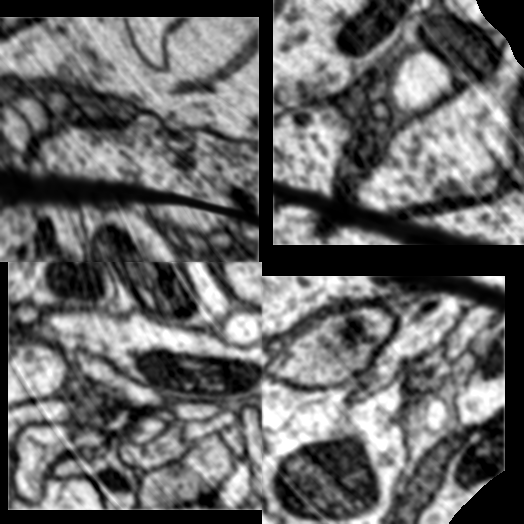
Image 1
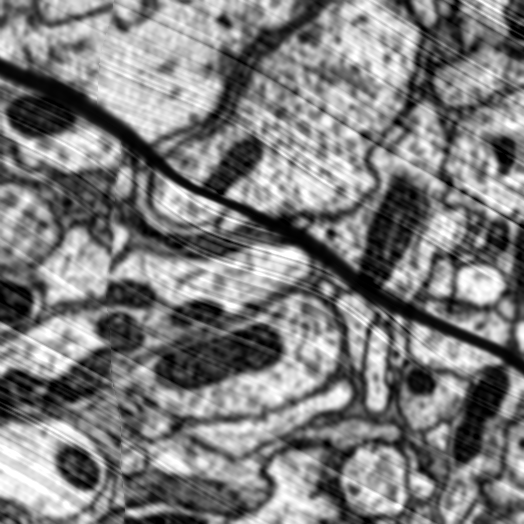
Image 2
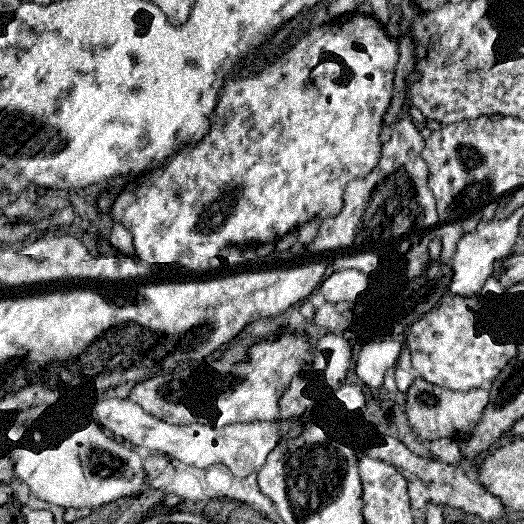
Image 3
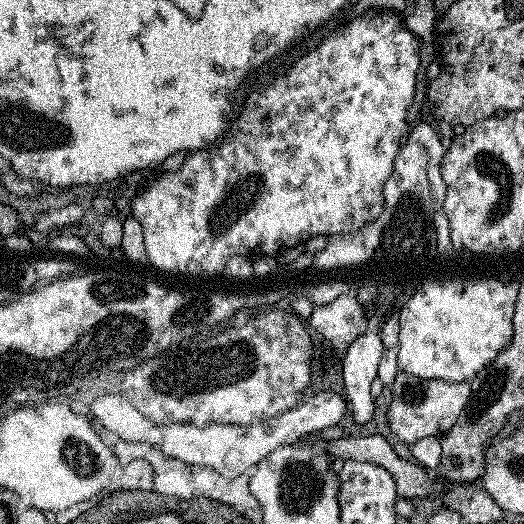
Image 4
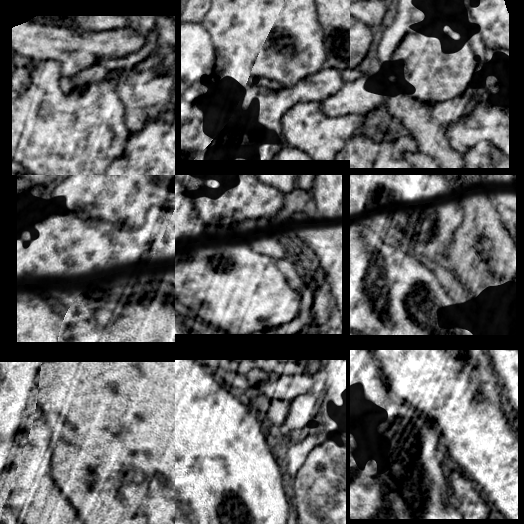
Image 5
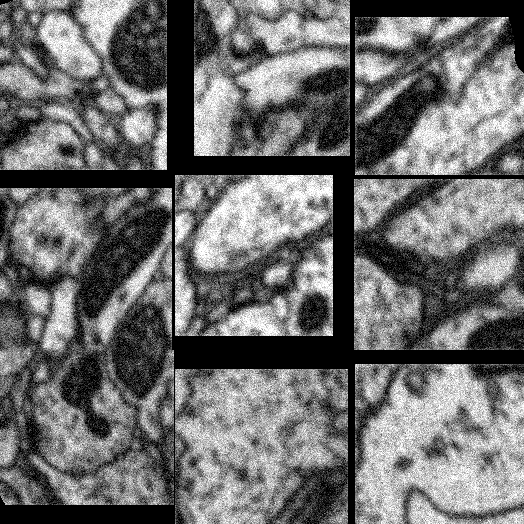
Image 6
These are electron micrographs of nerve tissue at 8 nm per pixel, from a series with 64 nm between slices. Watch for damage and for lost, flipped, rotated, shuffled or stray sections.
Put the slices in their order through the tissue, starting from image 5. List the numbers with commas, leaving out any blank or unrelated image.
5, 2, 4, 3, 6, 1

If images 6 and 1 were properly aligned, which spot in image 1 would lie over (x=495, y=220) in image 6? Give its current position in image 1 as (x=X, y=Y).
(x=461, y=116)

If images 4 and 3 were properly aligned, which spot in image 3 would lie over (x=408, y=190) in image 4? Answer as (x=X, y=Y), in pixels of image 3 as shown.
(x=394, y=175)

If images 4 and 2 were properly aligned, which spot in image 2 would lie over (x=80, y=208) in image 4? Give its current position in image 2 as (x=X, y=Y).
(x=91, y=191)

